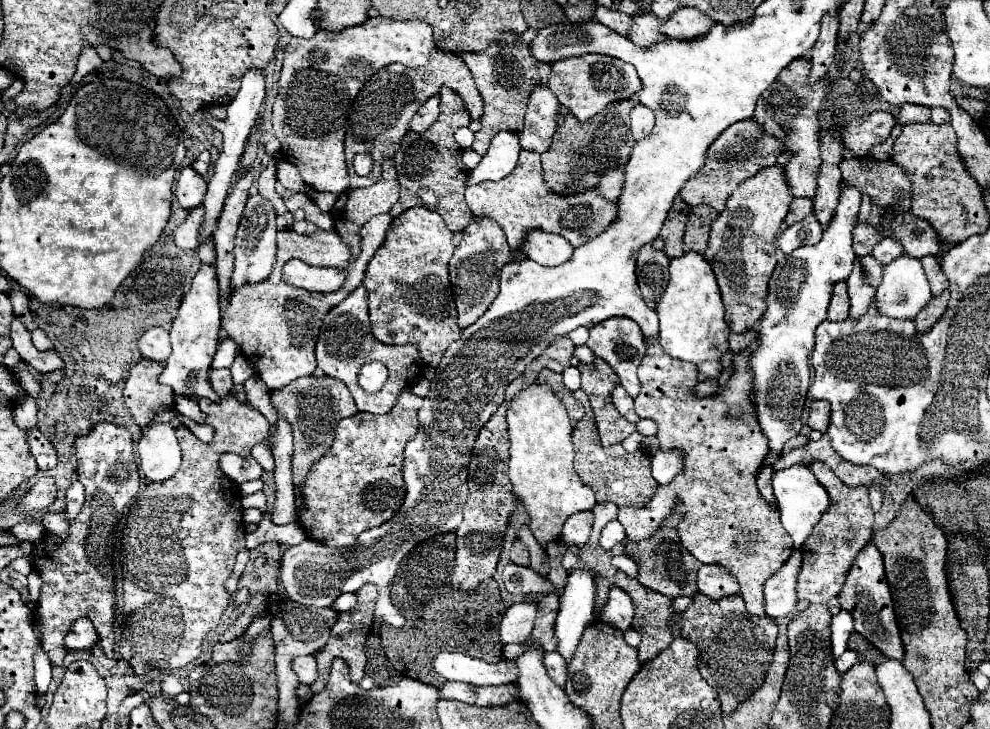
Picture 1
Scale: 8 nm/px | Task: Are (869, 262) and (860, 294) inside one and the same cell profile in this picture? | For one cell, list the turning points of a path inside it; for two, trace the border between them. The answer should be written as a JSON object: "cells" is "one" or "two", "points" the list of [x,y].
{"cells":"two","points":[[858,259],[862,266],[864,281],[866,283],[869,283],[871,286],[876,287]]}

